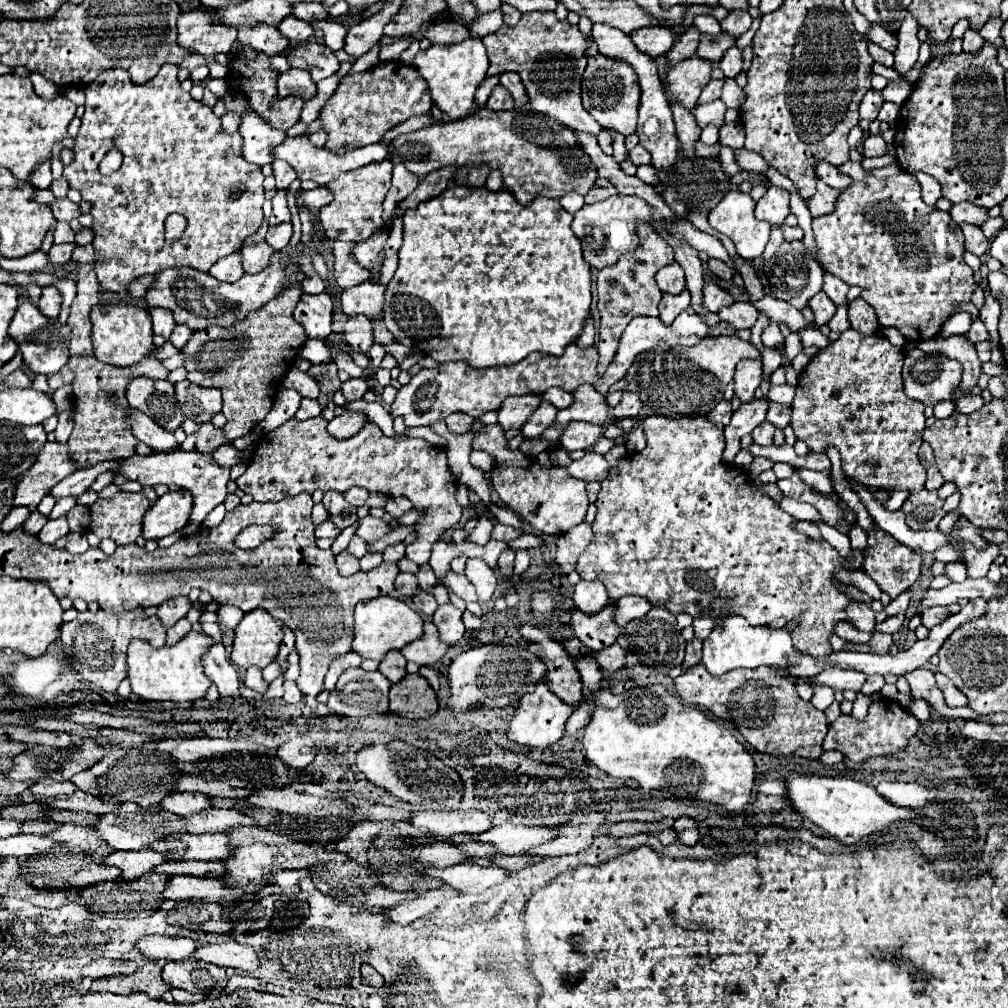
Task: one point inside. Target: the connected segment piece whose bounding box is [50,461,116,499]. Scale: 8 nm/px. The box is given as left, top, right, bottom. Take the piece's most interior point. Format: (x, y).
(78, 482)

